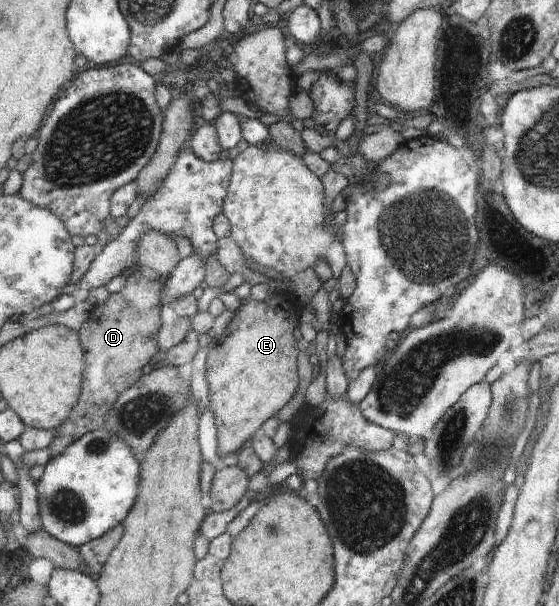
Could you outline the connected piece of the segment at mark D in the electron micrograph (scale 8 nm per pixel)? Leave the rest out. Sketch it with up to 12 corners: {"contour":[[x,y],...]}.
{"contour":[[142,271],[77,331],[78,401],[51,459],[107,425],[159,350],[161,289]]}

